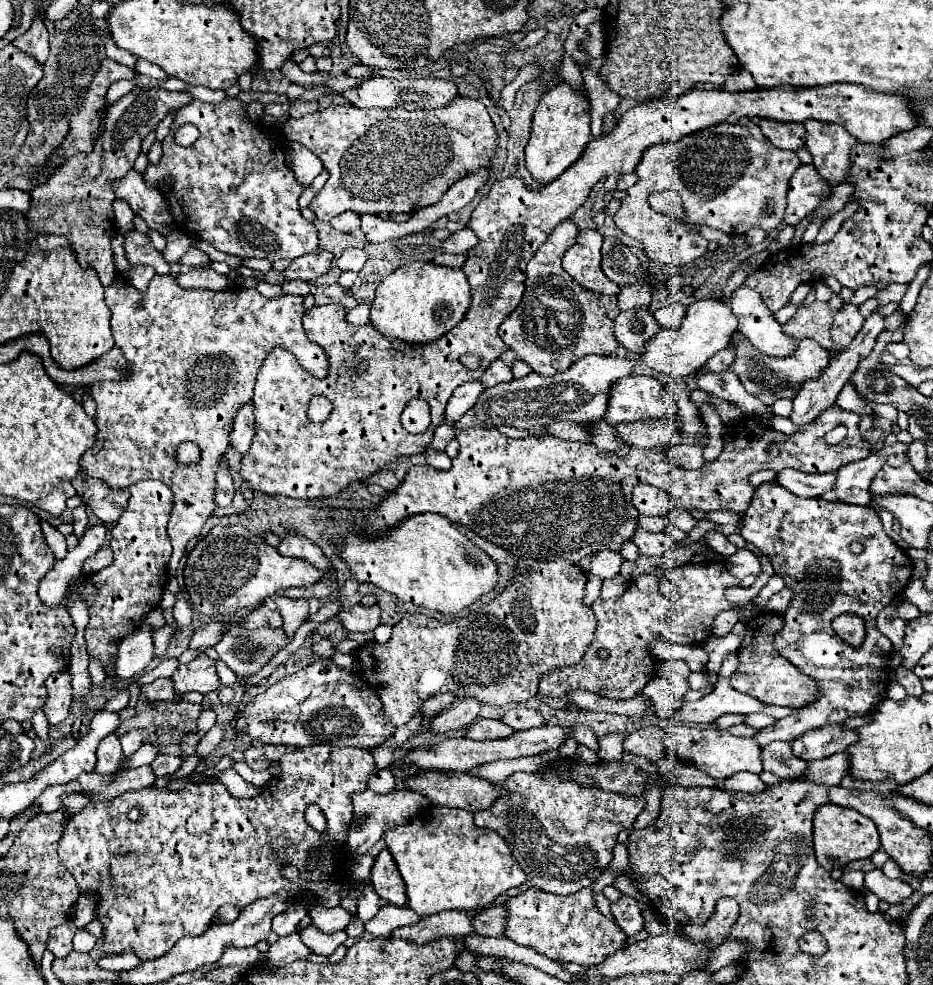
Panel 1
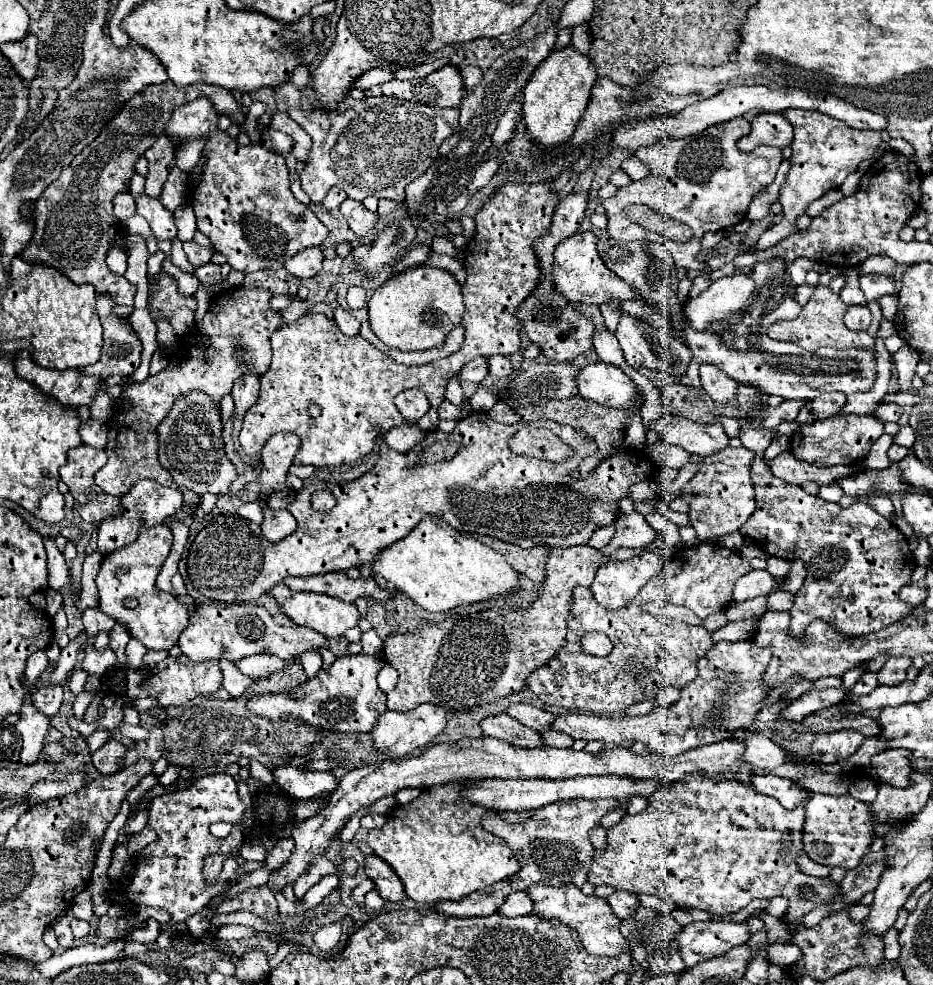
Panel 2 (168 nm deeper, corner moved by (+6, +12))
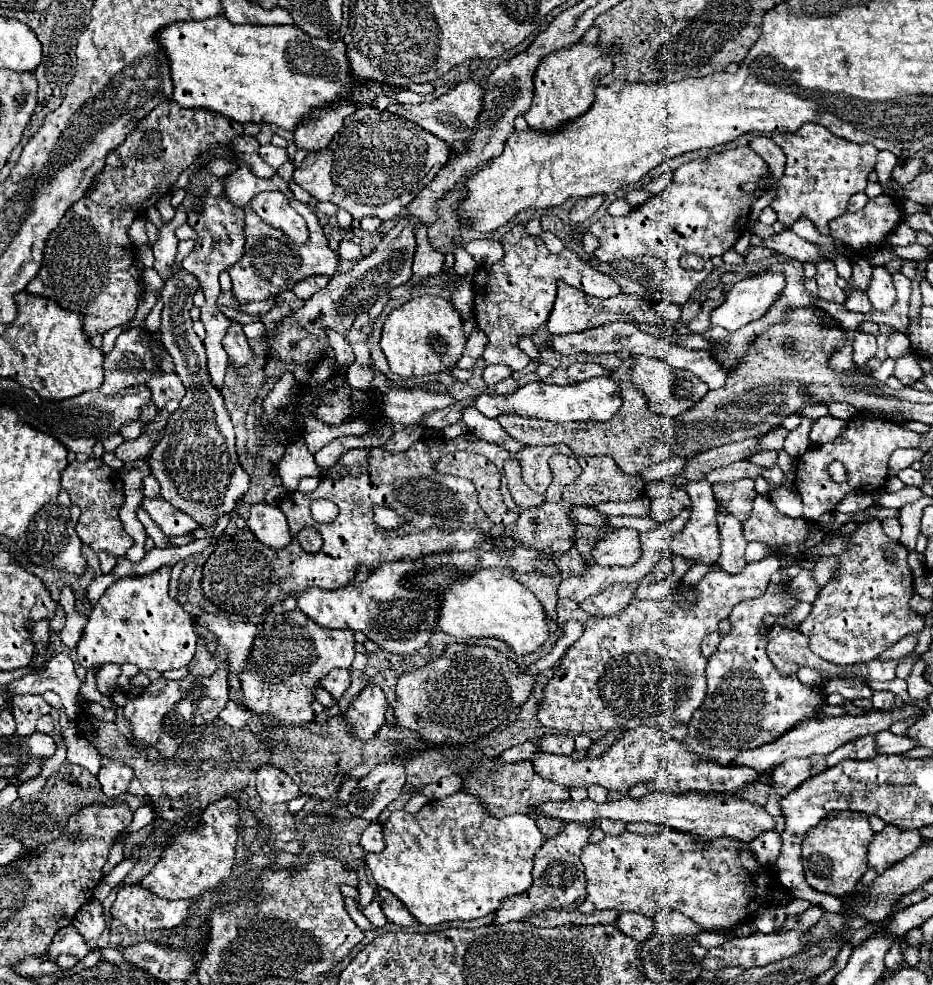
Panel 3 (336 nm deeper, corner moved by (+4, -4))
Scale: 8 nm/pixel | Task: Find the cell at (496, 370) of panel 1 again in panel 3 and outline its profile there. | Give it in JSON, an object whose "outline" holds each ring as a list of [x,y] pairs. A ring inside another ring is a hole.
{"outline":[[[505,378],[505,380],[501,380],[501,382],[497,382],[495,384],[495,392],[497,394],[503,394],[503,396],[509,396],[511,392],[517,392],[517,382],[515,382],[515,378]]]}

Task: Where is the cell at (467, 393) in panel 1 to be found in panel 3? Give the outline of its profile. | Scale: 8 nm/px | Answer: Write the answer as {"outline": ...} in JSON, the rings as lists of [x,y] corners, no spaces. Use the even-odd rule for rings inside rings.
{"outline":[[[499,364],[499,366],[487,366],[487,368],[483,370],[483,382],[485,382],[489,388],[493,388],[499,380],[503,380],[503,378],[507,378],[507,376],[511,376],[511,368],[507,368],[507,366],[503,366],[503,364]]]}

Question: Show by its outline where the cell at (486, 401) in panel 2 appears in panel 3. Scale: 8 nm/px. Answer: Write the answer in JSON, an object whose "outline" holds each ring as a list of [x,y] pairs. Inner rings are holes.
{"outline":[[[597,376],[585,382],[569,384],[569,386],[549,386],[545,382],[525,384],[511,396],[499,396],[499,394],[481,394],[475,400],[475,408],[489,416],[497,418],[503,412],[515,412],[521,416],[533,416],[543,418],[551,422],[575,422],[575,420],[593,420],[593,422],[607,422],[619,408],[621,408],[621,392],[613,378]]]}

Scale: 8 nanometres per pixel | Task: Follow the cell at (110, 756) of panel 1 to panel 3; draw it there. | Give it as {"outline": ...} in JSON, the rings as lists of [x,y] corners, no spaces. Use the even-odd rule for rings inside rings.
{"outline":[[[105,764],[97,774],[101,788],[107,798],[115,798],[127,792],[129,782],[133,778],[133,770],[127,764]]]}

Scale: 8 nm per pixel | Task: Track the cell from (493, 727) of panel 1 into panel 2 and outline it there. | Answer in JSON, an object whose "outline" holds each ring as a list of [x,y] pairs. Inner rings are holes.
{"outline":[[[497,714],[497,716],[485,718],[481,722],[481,728],[483,728],[485,736],[505,740],[505,742],[509,742],[513,746],[521,746],[521,748],[545,746],[539,732],[535,732],[531,728],[525,728],[523,724],[519,724],[517,720],[513,720],[507,714]]]}

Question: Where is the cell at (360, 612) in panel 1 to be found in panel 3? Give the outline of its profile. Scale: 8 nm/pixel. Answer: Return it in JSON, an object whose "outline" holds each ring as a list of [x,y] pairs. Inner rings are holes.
{"outline":[[[299,610],[265,616],[259,624],[259,640],[251,652],[251,664],[241,676],[243,702],[249,710],[261,716],[271,716],[273,726],[299,726],[313,720],[311,690],[317,688],[319,678],[333,668],[349,668],[355,658],[353,632],[325,628],[315,624]],[[307,638],[311,646],[307,646]]]}

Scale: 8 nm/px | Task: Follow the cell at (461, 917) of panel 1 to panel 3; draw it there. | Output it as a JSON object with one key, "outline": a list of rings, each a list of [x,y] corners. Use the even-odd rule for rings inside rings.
{"outline":[[[565,822],[563,830],[559,834],[549,836],[533,858],[535,880],[533,880],[531,888],[519,896],[505,898],[501,902],[501,908],[493,912],[491,924],[507,924],[511,920],[521,920],[523,916],[529,916],[531,912],[547,910],[547,908],[557,908],[557,910],[567,910],[567,912],[577,910],[577,906],[585,902],[585,872],[583,872],[583,864],[581,864],[579,856],[595,826],[599,826],[599,822],[583,822],[583,824]]]}

